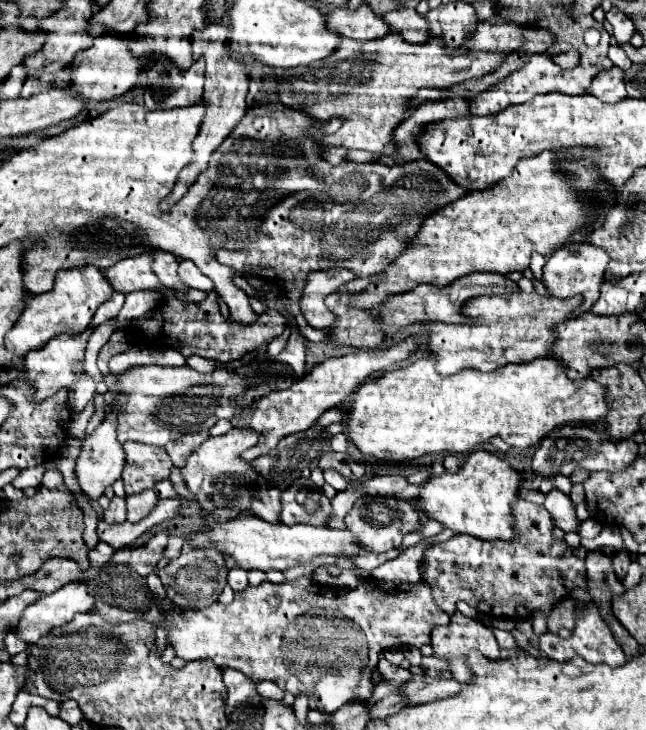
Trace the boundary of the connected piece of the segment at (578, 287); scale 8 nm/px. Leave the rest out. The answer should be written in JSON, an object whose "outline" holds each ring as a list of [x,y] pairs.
{"outline":[[[566,243],[560,251],[554,251],[548,263],[544,265],[544,285],[554,297],[560,297],[560,299],[584,295],[584,303],[578,313],[588,311],[600,295],[600,285],[604,283],[604,271],[608,263],[610,263],[608,253],[592,243]]]}

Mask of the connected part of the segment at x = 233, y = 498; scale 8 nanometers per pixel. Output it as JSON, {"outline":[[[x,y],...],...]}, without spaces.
{"outline":[[[236,427],[226,435],[210,437],[200,445],[198,451],[194,451],[186,465],[182,467],[184,483],[188,489],[198,497],[198,505],[212,513],[218,507],[230,507],[234,505],[240,509],[240,513],[248,513],[252,507],[254,495],[262,489],[262,483],[258,483],[260,473],[250,465],[250,461],[242,459],[242,453],[258,443],[258,435],[250,427]]]}

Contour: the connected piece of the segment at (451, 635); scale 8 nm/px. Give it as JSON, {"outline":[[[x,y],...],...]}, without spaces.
{"outline":[[[456,611],[452,615],[448,625],[432,629],[432,649],[434,649],[436,657],[442,657],[442,659],[450,661],[450,671],[452,671],[454,679],[460,681],[460,683],[470,683],[470,679],[472,679],[472,671],[468,671],[468,651],[478,649],[488,659],[498,659],[500,657],[500,647],[498,647],[496,637],[492,635],[492,631],[488,627],[484,627],[480,621],[462,615],[460,611]]]}

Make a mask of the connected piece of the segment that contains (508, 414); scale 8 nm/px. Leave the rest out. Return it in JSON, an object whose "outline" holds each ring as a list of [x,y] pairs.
{"outline":[[[420,347],[418,353],[406,359],[400,369],[386,372],[376,380],[367,379],[352,395],[350,401],[346,399],[334,408],[348,412],[348,421],[344,429],[348,439],[352,439],[365,456],[378,461],[412,461],[428,453],[470,453],[478,443],[486,443],[494,435],[502,437],[512,447],[526,449],[538,447],[540,441],[556,427],[572,423],[596,423],[604,419],[604,415],[608,415],[610,401],[600,395],[582,391],[580,381],[570,379],[566,371],[568,369],[564,363],[560,363],[554,357],[546,357],[542,361],[532,361],[526,365],[508,365],[490,373],[464,369],[456,375],[442,377],[436,371],[436,355]]]}

